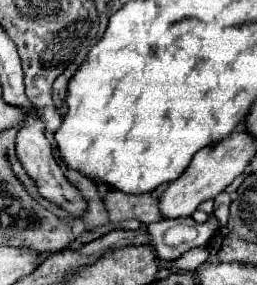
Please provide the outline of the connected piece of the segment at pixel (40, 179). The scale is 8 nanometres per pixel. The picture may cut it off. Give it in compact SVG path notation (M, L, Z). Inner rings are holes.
M34 117L32 121L24 121L24 123L20 125L20 131L18 131L18 135L16 135L16 155L18 155L18 159L22 161L26 173L38 183L38 189L40 189L40 193L42 193L46 199L50 199L50 201L54 201L56 205L64 207L64 209L70 211L76 219L84 213L86 203L84 203L82 195L68 183L68 179L64 177L62 169L58 167L58 163L56 163L56 159L54 159L54 155L52 155L50 141L44 137L44 125L42 125L42 121L38 121L36 117Z

